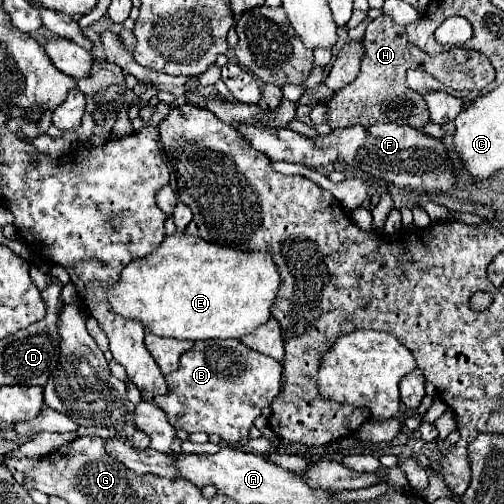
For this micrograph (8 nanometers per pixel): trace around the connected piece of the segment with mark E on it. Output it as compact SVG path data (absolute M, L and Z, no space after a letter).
M176 232L166 236L156 252L130 262L108 300L124 318L142 320L156 336L178 340L242 338L272 316L282 276L272 256L262 250L238 250L212 244L198 236Z

